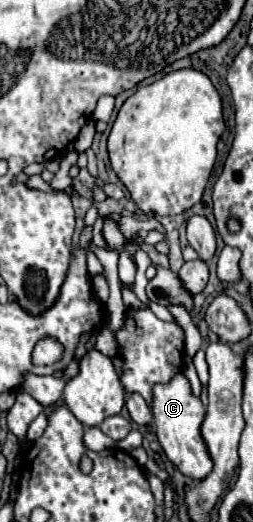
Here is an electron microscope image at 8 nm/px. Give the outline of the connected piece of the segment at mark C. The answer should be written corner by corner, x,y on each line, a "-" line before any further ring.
177,372
167,384
155,384
153,386
153,400
151,400
151,412
155,422
155,432
159,438
159,444
165,452
165,456
187,476
199,480
205,478
211,472
211,458
207,454
205,442
199,434
199,426
205,416
205,406
197,396
193,396
191,384
185,378
183,372

